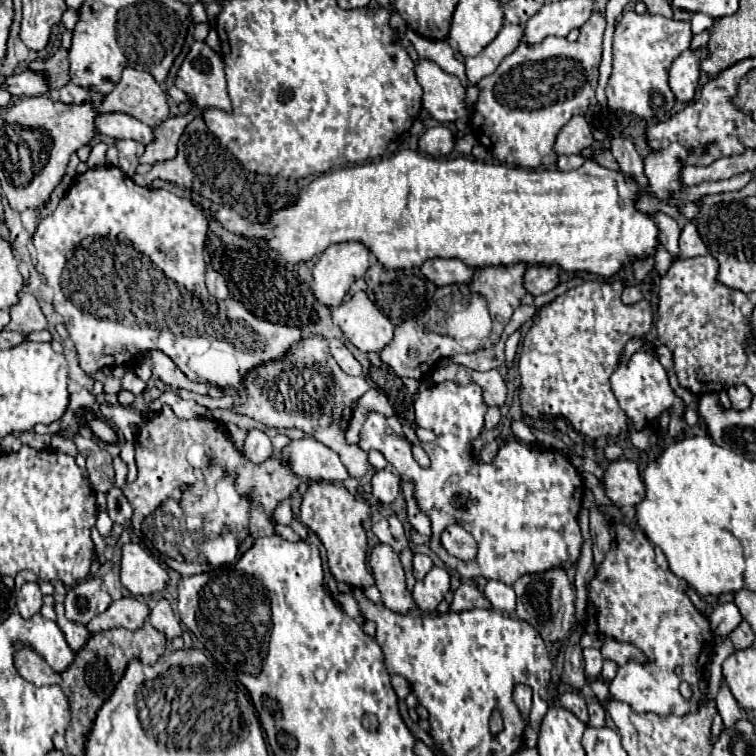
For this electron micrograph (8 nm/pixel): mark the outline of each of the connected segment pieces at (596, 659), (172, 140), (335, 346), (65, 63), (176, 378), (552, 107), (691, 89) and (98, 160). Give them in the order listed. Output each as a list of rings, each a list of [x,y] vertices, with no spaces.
[[[583,649],[583,659],[585,659],[585,673],[587,677],[595,679],[601,673],[601,653],[599,649]]]
[[[187,99],[187,101],[189,101],[189,105],[191,105],[189,113],[179,115],[179,117],[171,115],[171,117],[167,117],[163,123],[159,123],[159,125],[153,127],[155,139],[145,147],[145,153],[139,157],[141,163],[153,165],[153,163],[157,163],[157,161],[167,161],[167,159],[173,159],[173,157],[175,157],[175,153],[177,153],[177,141],[179,141],[181,133],[185,131],[187,123],[189,123],[193,117],[199,115],[199,109],[195,107],[195,103],[193,103],[191,99]]]
[[[329,339],[329,349],[331,349],[331,355],[335,357],[335,361],[339,363],[339,367],[347,375],[361,375],[361,363],[353,357],[353,353],[339,339]]]
[[[59,49],[55,55],[51,55],[45,61],[35,59],[27,63],[27,69],[35,73],[43,73],[47,77],[49,91],[59,91],[59,87],[69,83],[69,59],[65,49]]]
[[[147,351],[147,355],[143,355],[143,357],[149,357],[153,361],[153,375],[161,383],[175,387],[175,389],[187,389],[197,395],[207,395],[207,387],[203,383],[189,381],[185,377],[185,373],[167,355],[163,355],[163,351]]]
[[[603,13],[591,15],[591,19],[581,27],[581,35],[575,43],[569,43],[561,37],[547,37],[539,45],[519,45],[511,55],[503,59],[503,63],[495,69],[495,73],[483,77],[479,81],[481,95],[475,103],[471,127],[475,139],[485,145],[499,163],[505,165],[521,165],[529,169],[553,167],[557,161],[557,153],[553,151],[553,143],[561,127],[573,117],[583,115],[589,105],[595,105],[595,87],[599,77],[599,61],[601,61],[601,39],[605,31]]]
[[[707,49],[685,51],[669,69],[669,87],[677,101],[689,103],[699,85],[699,61],[707,57]]]
[[[97,143],[93,145],[91,149],[91,155],[89,155],[89,163],[91,165],[105,165],[105,151],[107,151],[107,143]]]

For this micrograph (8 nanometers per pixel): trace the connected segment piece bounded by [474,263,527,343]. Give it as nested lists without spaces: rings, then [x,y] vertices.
[[[523,263],[515,265],[499,265],[499,267],[481,267],[474,269],[476,275],[475,293],[481,294],[487,301],[496,343],[504,328],[509,323],[515,307],[521,305],[521,297],[525,295],[523,275],[527,267]]]

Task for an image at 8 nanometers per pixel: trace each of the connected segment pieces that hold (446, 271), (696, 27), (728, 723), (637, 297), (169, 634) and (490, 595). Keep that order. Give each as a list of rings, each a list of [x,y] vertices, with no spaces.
[[[427,259],[421,265],[421,273],[435,285],[451,285],[465,281],[469,283],[473,277],[473,269],[469,269],[459,259]]]
[[[693,13],[691,17],[691,31],[697,35],[697,33],[703,33],[705,29],[709,29],[713,25],[713,19],[709,15],[703,15],[703,13]]]
[[[723,677],[720,680],[716,704],[726,729],[733,727],[742,718],[740,708],[726,686]]]
[[[637,285],[625,287],[625,291],[623,291],[623,303],[631,305],[631,303],[637,303],[637,301],[641,301],[641,299],[643,299],[643,293],[641,293],[641,289],[639,289]]]
[[[159,599],[157,605],[151,609],[149,613],[149,623],[159,631],[163,633],[167,639],[173,639],[173,637],[181,637],[183,629],[181,629],[181,623],[179,619],[175,617],[171,605],[167,599]]]
[[[487,581],[485,589],[483,589],[485,597],[491,601],[493,609],[501,611],[503,615],[509,615],[515,611],[515,591],[513,587],[501,583],[501,581]]]

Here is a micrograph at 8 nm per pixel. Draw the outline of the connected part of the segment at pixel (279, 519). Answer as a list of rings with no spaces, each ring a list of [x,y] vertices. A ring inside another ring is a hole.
[[[283,501],[283,503],[279,503],[279,505],[275,507],[273,519],[275,519],[275,523],[281,523],[281,525],[289,525],[289,523],[291,523],[293,515],[291,515],[291,505],[289,505],[289,501]]]

